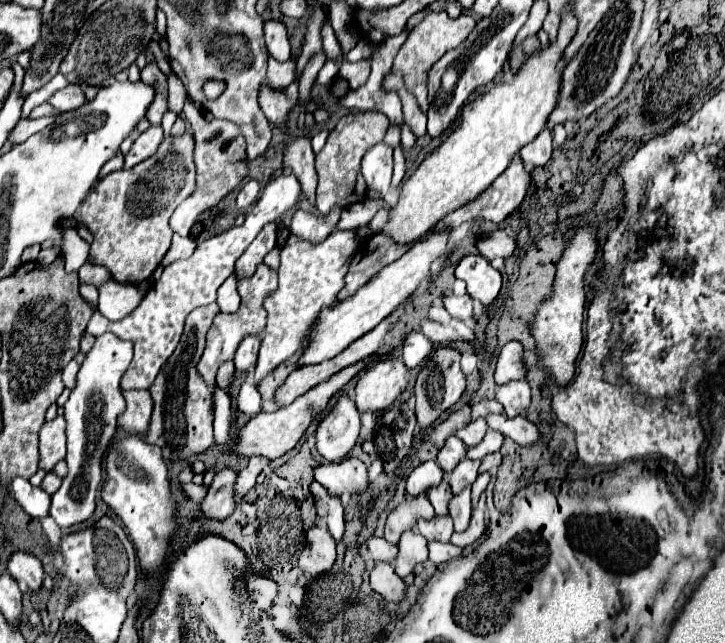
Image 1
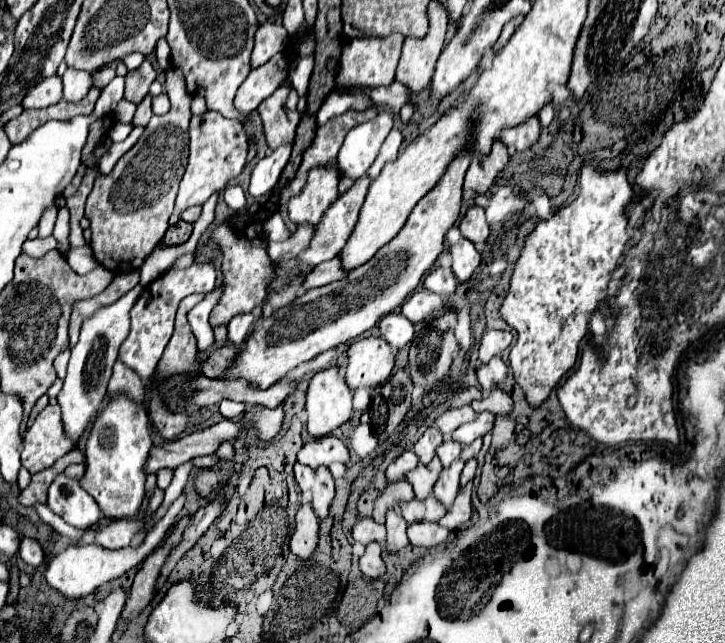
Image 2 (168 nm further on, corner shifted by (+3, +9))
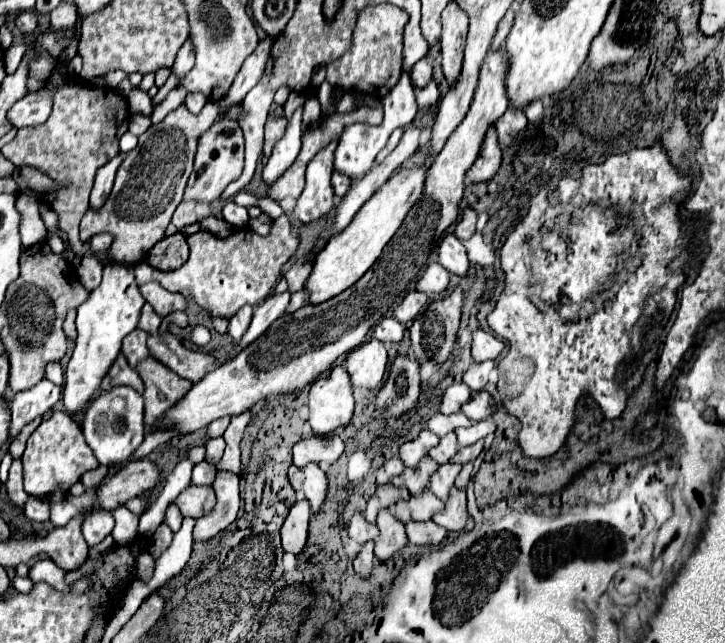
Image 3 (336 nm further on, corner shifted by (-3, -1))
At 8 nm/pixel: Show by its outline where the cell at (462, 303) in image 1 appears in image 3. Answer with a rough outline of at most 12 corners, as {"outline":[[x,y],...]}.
{"outline":[[428,262],[418,290],[428,296],[446,292],[448,270]]}

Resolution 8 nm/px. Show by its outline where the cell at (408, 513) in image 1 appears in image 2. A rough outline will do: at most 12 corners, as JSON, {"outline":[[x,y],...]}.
{"outline":[[407,480],[388,484],[374,500],[372,518],[384,524],[388,508],[415,498]]}

